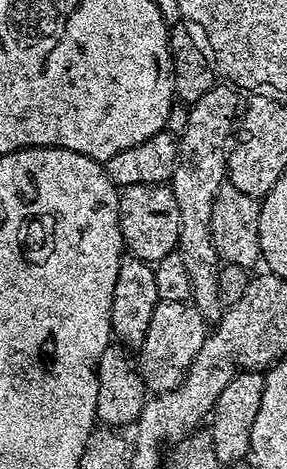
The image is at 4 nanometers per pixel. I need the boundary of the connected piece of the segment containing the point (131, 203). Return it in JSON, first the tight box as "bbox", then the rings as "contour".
{"bbox":[119,184,179,264],"contour":[[[144,184],[120,189],[119,230],[124,251],[148,264],[158,264],[167,254],[175,252],[179,242],[179,206],[172,187]]]}

